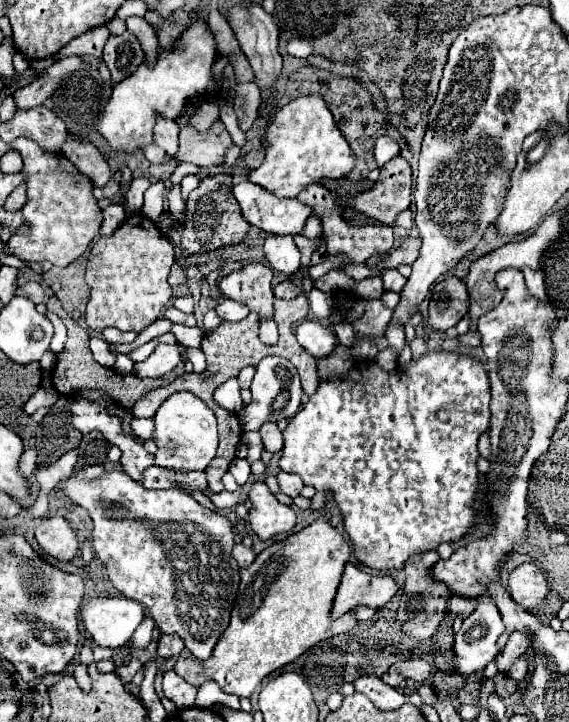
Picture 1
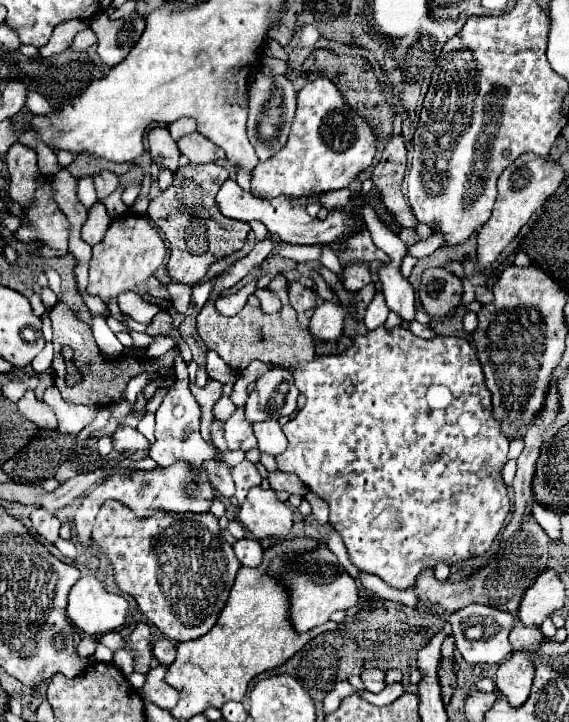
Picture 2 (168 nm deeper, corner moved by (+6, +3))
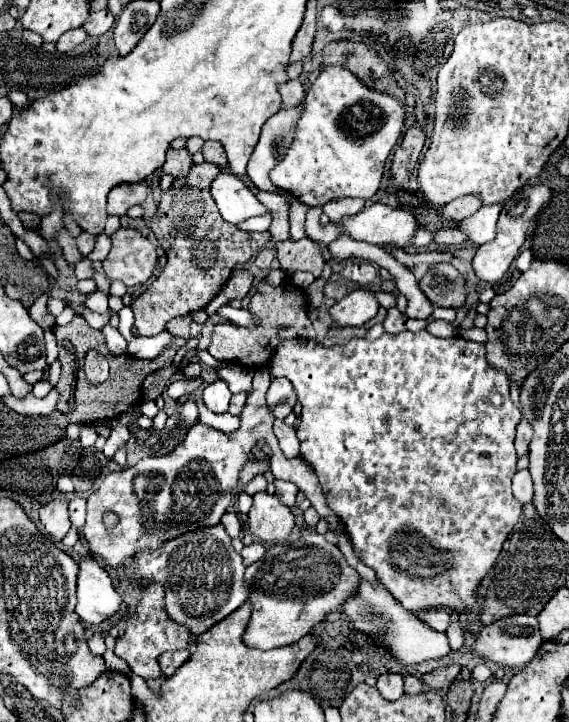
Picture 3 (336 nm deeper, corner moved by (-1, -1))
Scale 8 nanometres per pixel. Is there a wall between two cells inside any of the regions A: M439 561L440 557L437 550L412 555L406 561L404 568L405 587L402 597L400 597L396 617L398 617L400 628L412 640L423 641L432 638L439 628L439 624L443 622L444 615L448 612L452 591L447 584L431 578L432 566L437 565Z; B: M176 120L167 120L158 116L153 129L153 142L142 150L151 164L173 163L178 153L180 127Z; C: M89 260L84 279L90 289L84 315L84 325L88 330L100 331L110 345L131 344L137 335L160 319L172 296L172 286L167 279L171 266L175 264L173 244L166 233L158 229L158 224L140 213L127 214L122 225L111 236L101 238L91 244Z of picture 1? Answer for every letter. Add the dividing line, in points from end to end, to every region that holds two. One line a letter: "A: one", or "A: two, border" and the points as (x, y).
A: one
B: two, border (153, 142), (158, 144), (172, 158)
C: two, border (102, 331), (107, 325), (110, 325), (124, 331), (133, 330), (137, 334)

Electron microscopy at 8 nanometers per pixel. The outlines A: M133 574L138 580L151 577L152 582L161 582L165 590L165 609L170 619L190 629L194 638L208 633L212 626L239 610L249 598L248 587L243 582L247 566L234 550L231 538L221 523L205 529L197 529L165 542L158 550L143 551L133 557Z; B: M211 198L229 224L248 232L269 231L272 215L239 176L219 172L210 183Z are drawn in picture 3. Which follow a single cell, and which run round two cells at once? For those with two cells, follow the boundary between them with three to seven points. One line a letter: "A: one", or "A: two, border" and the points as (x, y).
A: one
B: two, border (268, 213), (247, 217), (236, 224)

